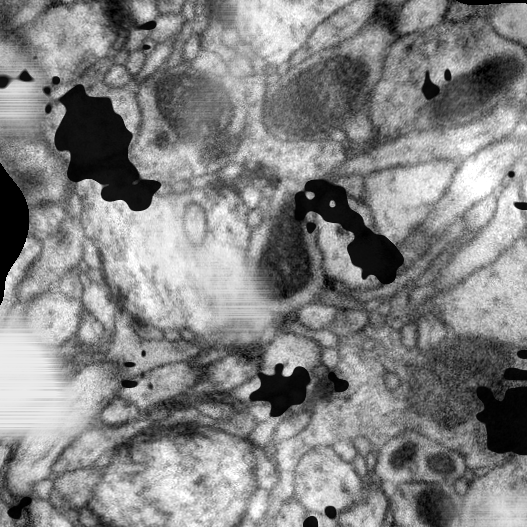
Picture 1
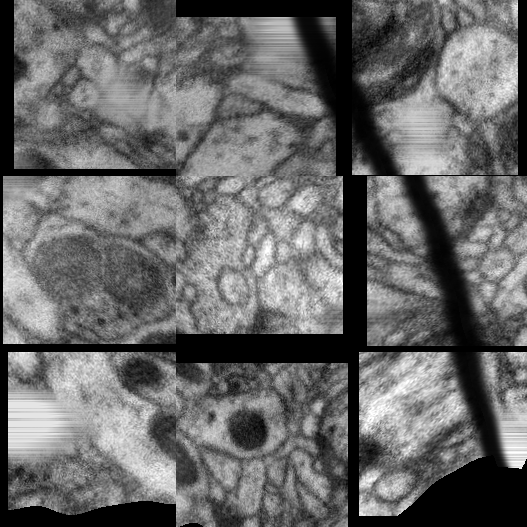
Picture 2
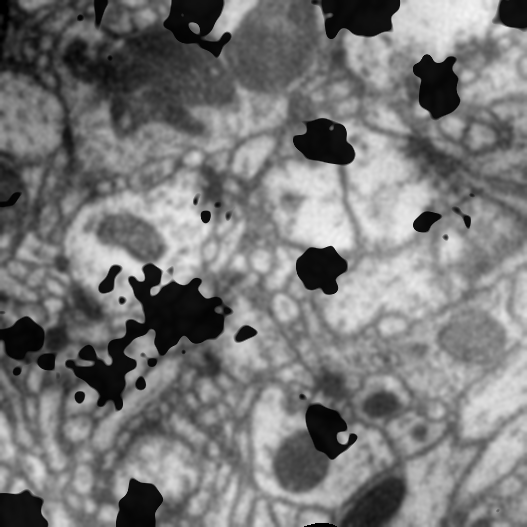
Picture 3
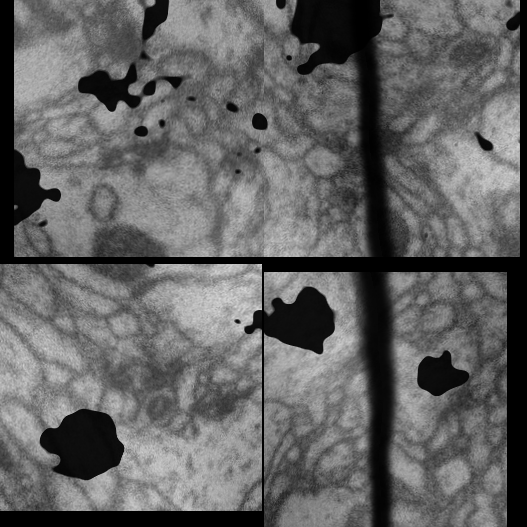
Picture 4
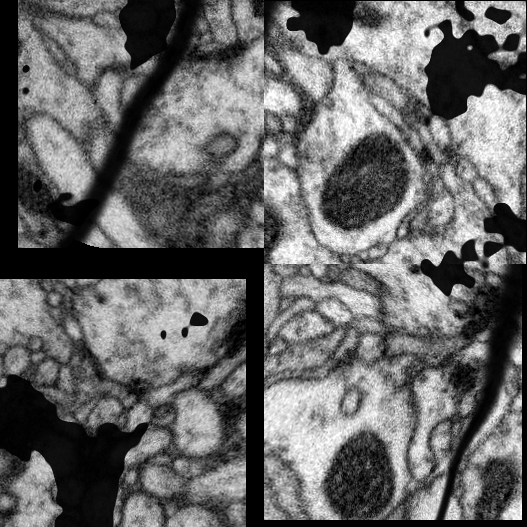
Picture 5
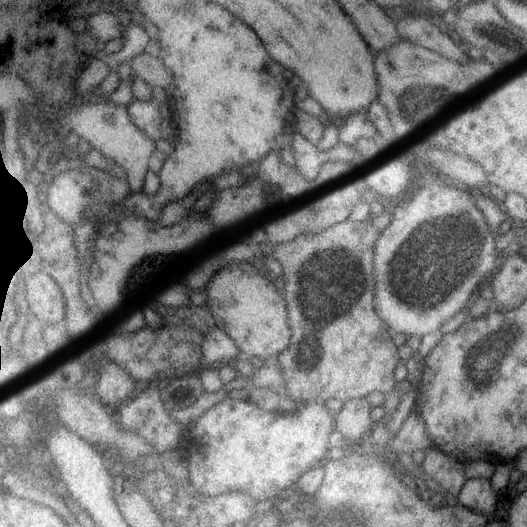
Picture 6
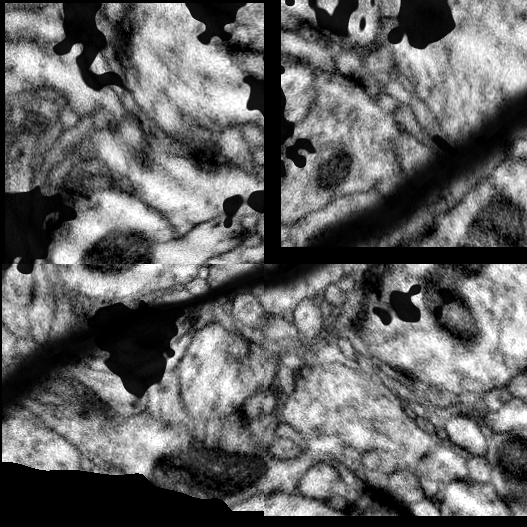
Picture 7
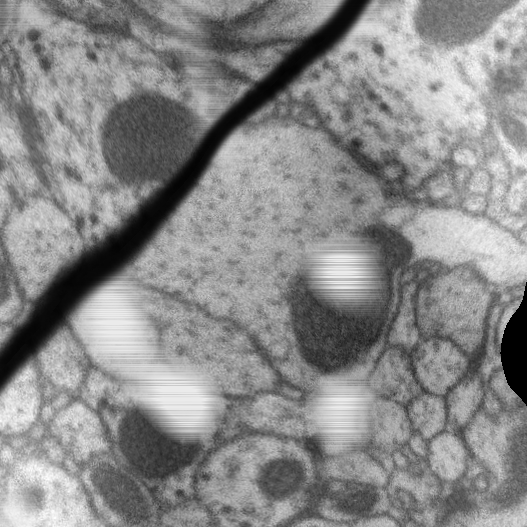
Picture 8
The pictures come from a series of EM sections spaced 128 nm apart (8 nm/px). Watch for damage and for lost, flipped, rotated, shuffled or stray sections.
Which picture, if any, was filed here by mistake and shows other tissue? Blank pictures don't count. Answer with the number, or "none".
8

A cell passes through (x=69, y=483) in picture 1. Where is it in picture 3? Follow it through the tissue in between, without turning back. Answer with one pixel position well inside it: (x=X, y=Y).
(x=156, y=382)

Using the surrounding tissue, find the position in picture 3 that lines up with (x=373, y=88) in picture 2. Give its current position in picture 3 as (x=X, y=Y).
(x=135, y=129)

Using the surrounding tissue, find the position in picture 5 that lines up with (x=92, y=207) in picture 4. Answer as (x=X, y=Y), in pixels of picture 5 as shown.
(x=342, y=418)

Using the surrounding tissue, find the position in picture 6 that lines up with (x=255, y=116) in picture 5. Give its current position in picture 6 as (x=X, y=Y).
(x=286, y=460)

